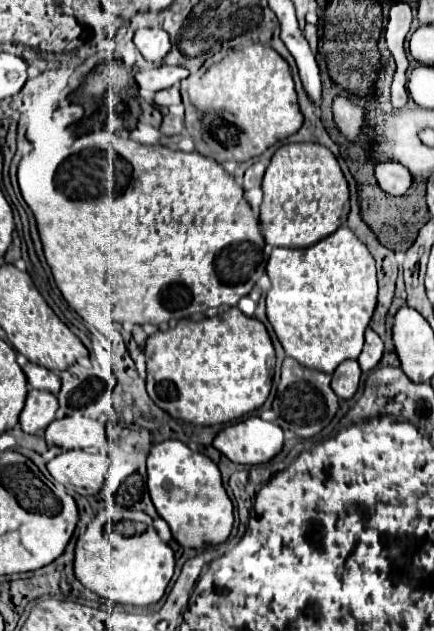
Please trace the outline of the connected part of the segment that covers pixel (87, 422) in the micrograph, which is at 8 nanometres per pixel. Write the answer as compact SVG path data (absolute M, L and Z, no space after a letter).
M70 413L66 417L56 417L46 427L48 445L58 445L60 449L88 449L98 445L104 437L104 425L100 417L86 417L86 413Z

